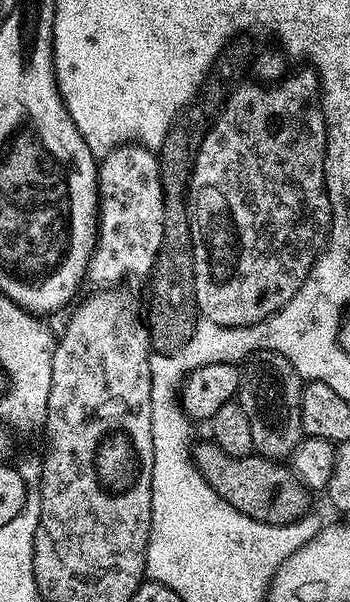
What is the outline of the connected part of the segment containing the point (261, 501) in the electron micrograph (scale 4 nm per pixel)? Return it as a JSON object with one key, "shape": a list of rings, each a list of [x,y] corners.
{"shape":[[[211,440],[199,441],[192,447],[191,458],[200,474],[215,493],[229,502],[239,513],[245,514],[254,521],[269,524],[269,508],[278,508],[281,500],[271,500],[271,496],[281,496],[281,476],[273,468],[273,462],[258,454],[232,457]]]}

